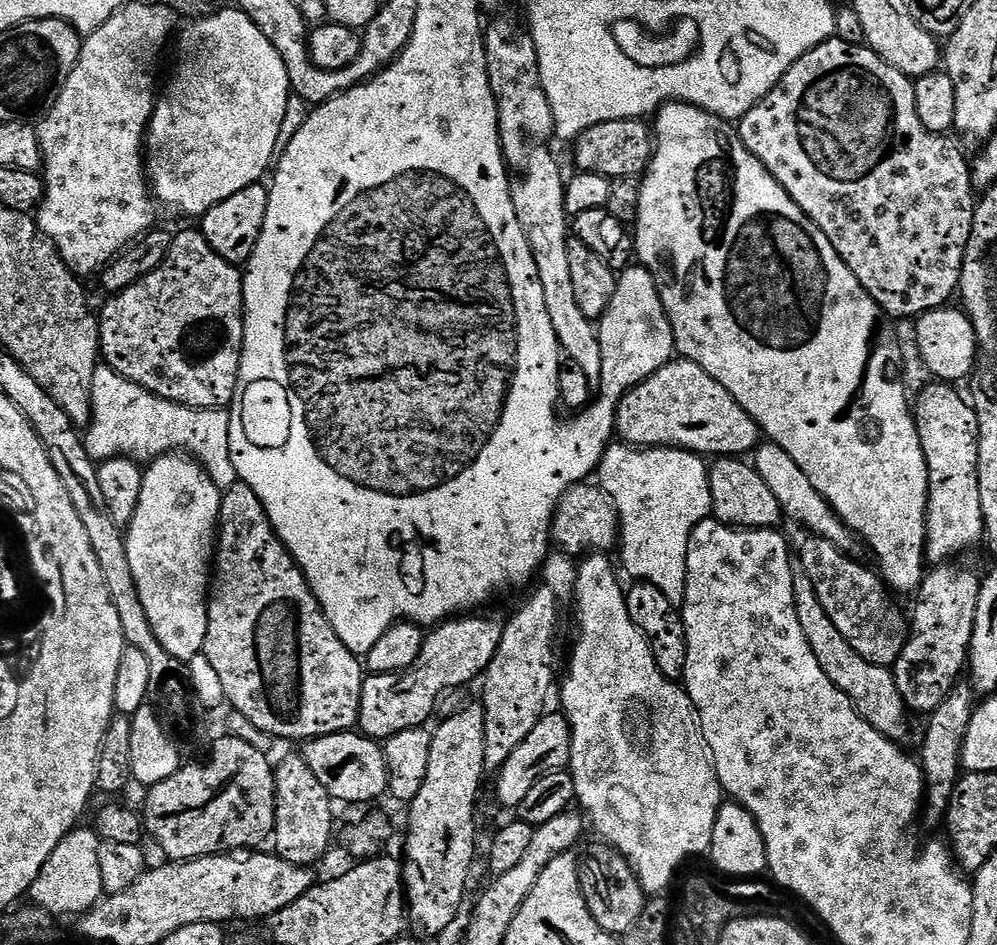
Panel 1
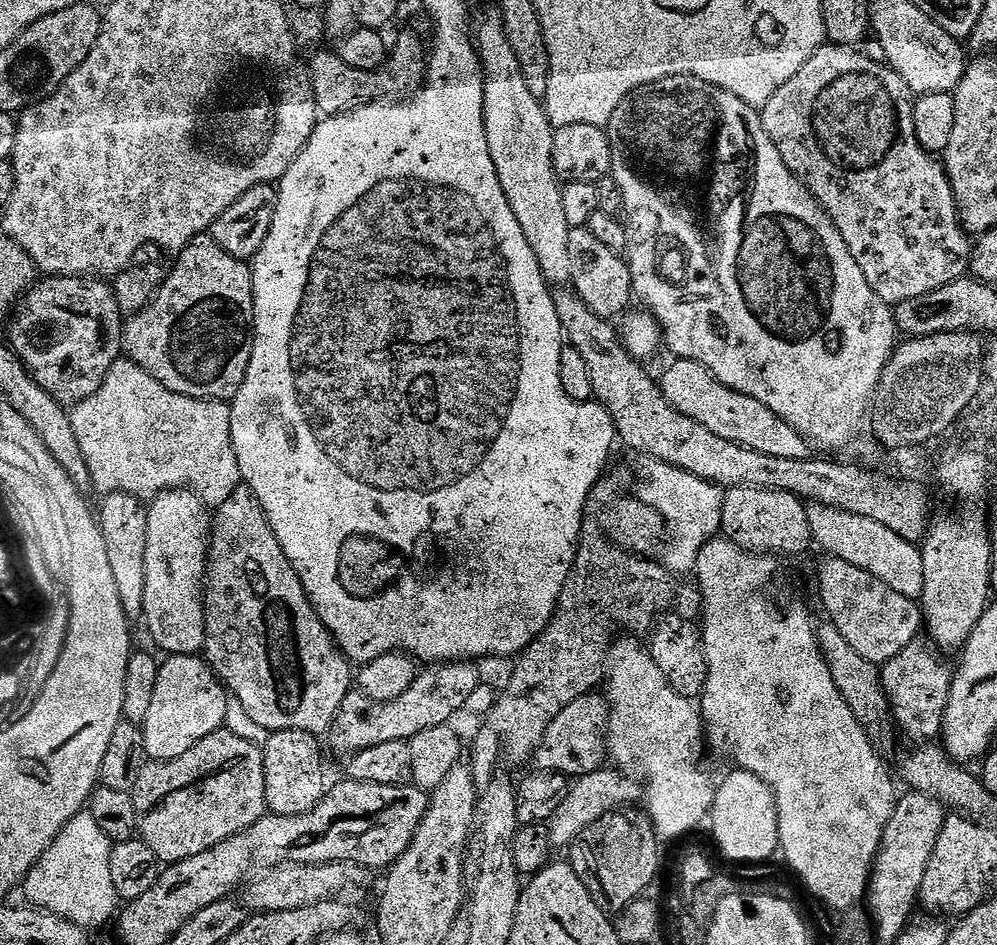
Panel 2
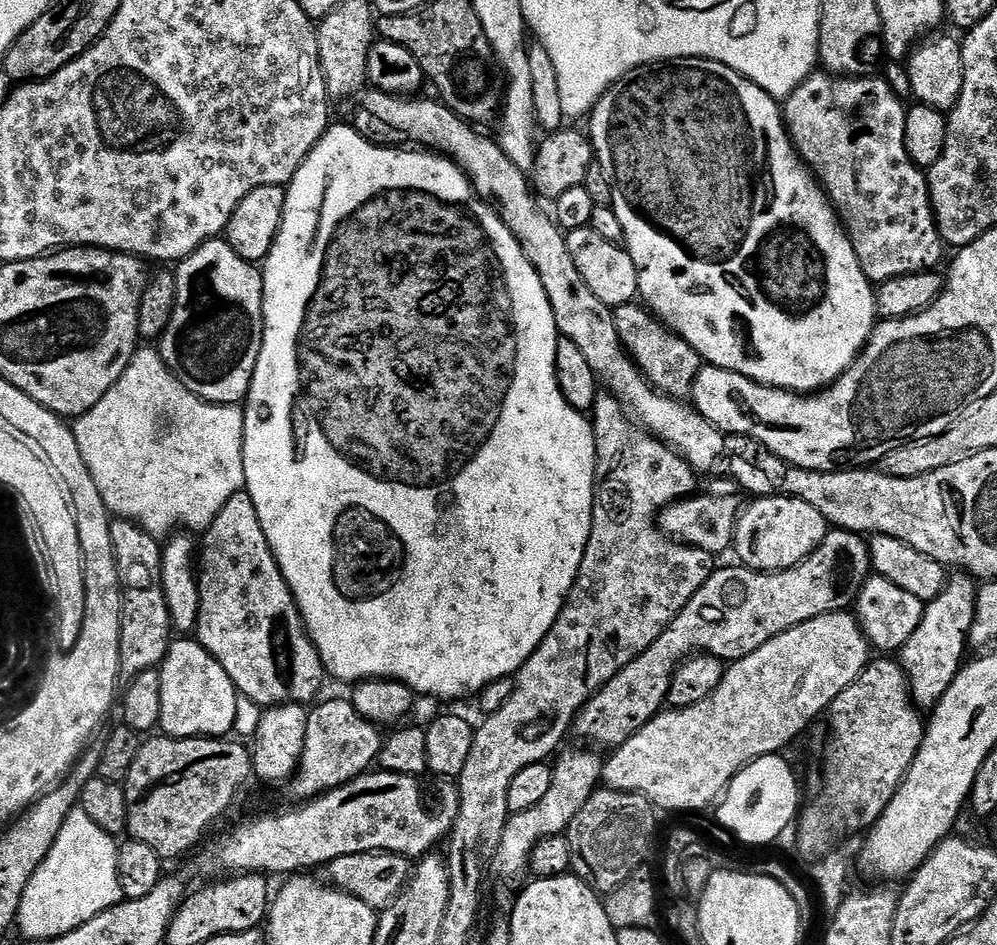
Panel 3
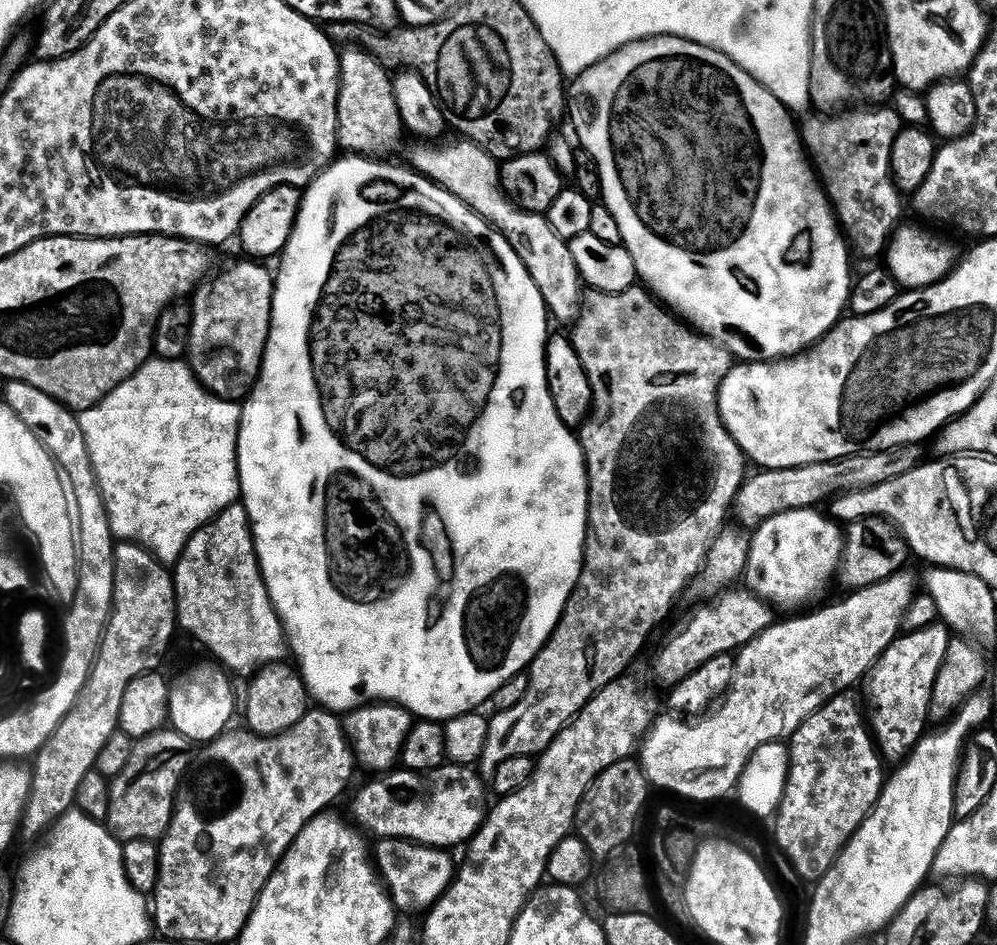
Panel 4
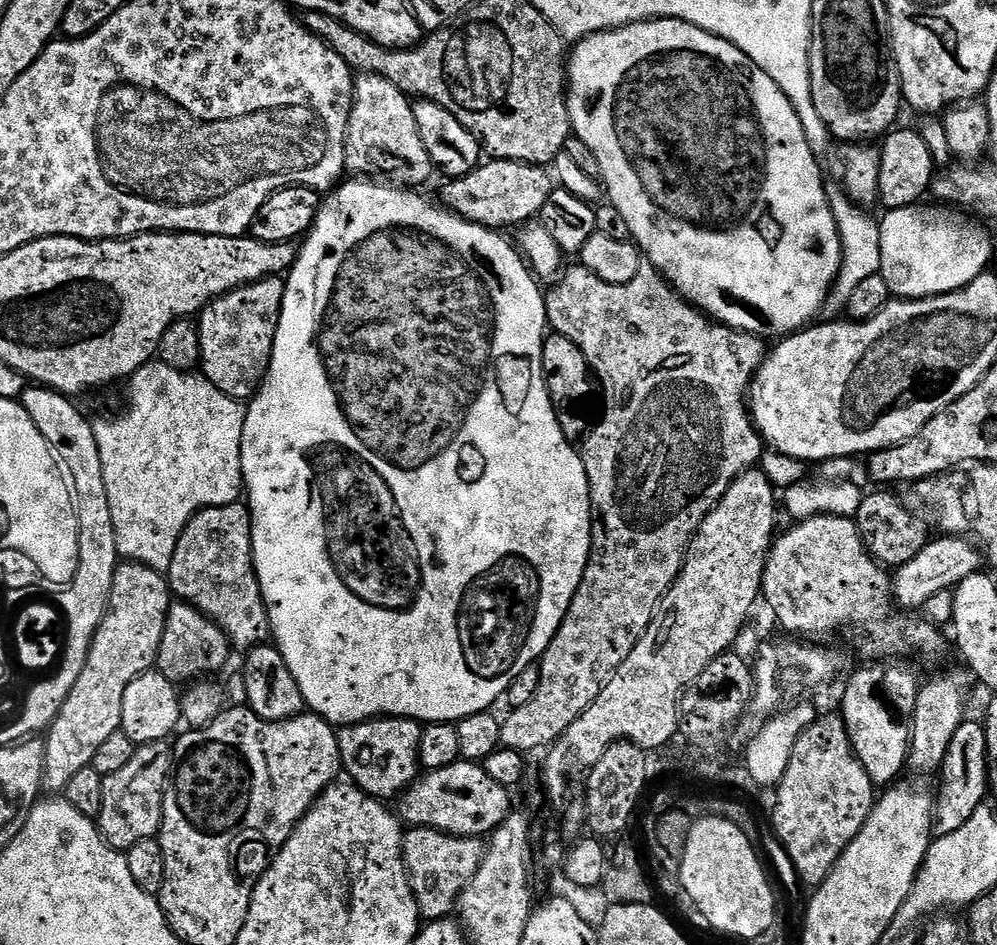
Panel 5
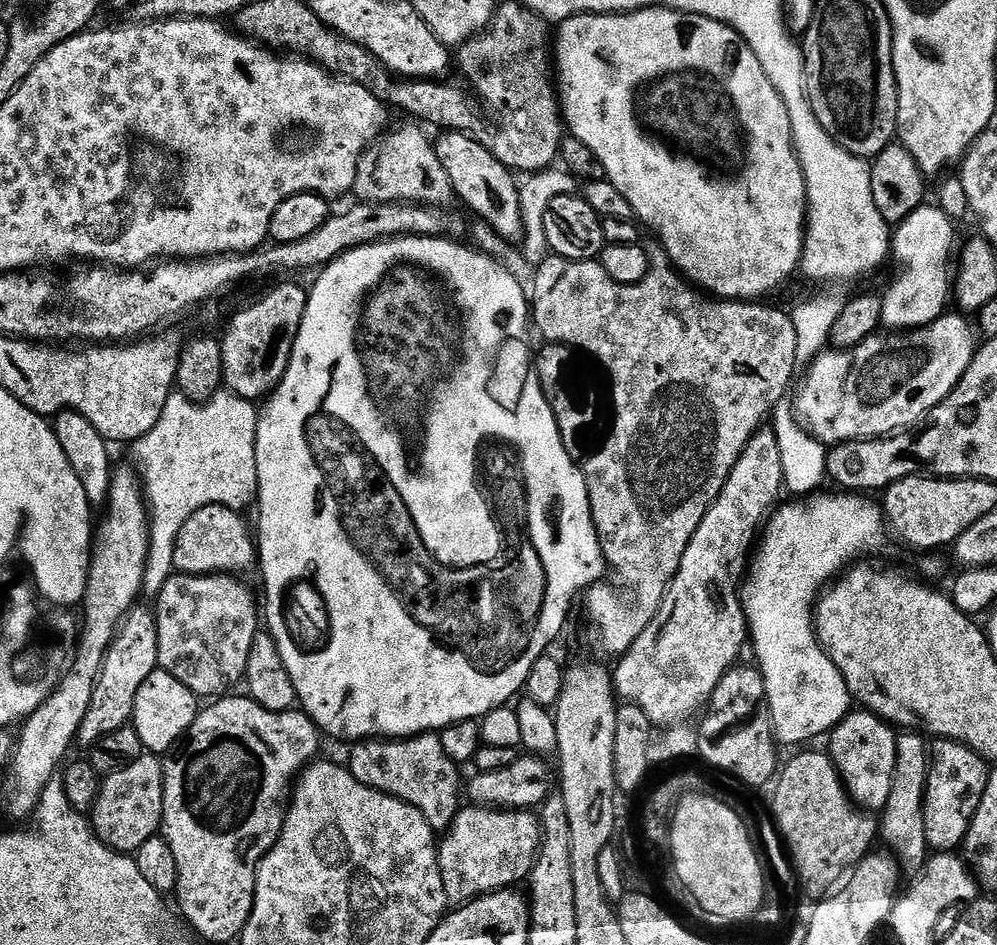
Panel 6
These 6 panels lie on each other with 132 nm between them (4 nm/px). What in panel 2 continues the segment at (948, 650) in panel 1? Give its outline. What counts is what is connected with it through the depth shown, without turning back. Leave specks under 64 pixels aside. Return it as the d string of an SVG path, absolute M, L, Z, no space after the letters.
M913 642L906 650L902 650L902 654L890 658L880 668L880 684L884 687L884 694L888 699L888 704L892 707L892 715L899 731L903 735L905 732L910 739L916 740L912 742L932 742L943 733L944 715L952 689L953 669L951 667L948 669L939 660L941 657L931 647L928 648L923 648L920 642Z

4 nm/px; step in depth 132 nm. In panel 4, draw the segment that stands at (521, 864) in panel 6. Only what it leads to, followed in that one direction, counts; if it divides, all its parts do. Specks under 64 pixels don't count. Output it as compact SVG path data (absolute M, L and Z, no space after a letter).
M381 839L379 843L374 848L374 868L382 877L393 905L401 913L416 912L419 908L431 909L436 901L444 897L445 890L454 879L454 864L452 868L452 860L448 857L451 855L445 849L427 848L411 840Z

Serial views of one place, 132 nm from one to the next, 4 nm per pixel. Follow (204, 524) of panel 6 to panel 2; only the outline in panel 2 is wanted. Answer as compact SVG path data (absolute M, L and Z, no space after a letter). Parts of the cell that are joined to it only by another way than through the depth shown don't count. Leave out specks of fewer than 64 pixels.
M241 486L226 498L215 509L212 518L212 539L208 546L208 570L206 573L206 583L204 585L204 650L206 663L213 672L216 673L221 684L234 697L238 703L244 707L244 712L260 728L265 728L265 733L271 734L281 732L282 730L302 730L310 733L311 736L320 738L331 729L332 720L338 714L342 706L342 698L353 691L354 688L354 668L347 656L340 650L340 645L336 643L328 633L328 627L321 622L290 558L282 550L278 538L268 521L268 515L264 513L264 507L258 502L258 498L252 492L251 488Z

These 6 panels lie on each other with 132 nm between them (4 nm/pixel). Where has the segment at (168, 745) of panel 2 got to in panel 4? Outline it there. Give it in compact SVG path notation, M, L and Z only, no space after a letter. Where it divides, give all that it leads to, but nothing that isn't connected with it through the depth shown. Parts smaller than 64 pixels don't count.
M196 664L186 669L177 680L171 681L168 694L171 727L181 732L187 740L201 746L207 746L225 735L229 731L228 723L236 712L236 692L228 681L229 673L223 667L212 664Z

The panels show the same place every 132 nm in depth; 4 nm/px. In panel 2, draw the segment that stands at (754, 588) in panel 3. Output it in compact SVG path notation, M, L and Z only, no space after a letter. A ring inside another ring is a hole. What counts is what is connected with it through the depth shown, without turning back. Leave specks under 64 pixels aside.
M589 694L574 698L546 730L542 742L532 753L531 767L537 772L557 772L569 778L588 776L606 764L608 743L608 701L603 695ZM605 760L605 764L604 764Z

